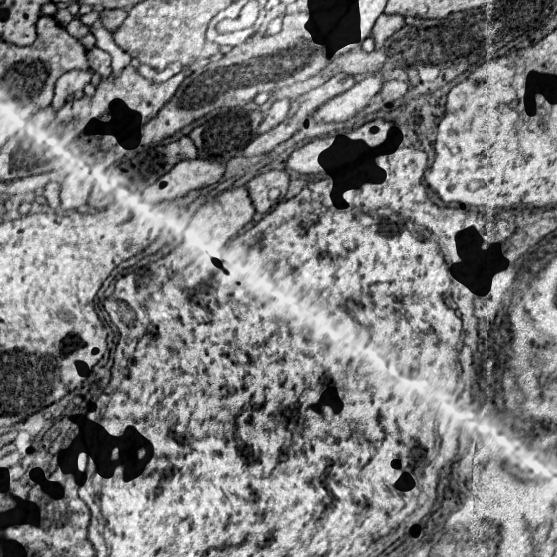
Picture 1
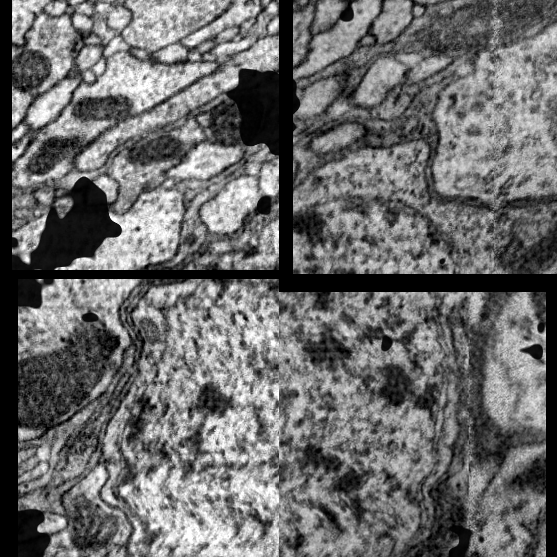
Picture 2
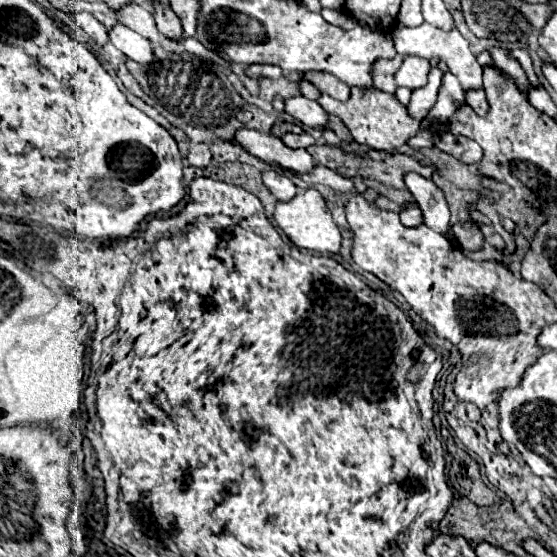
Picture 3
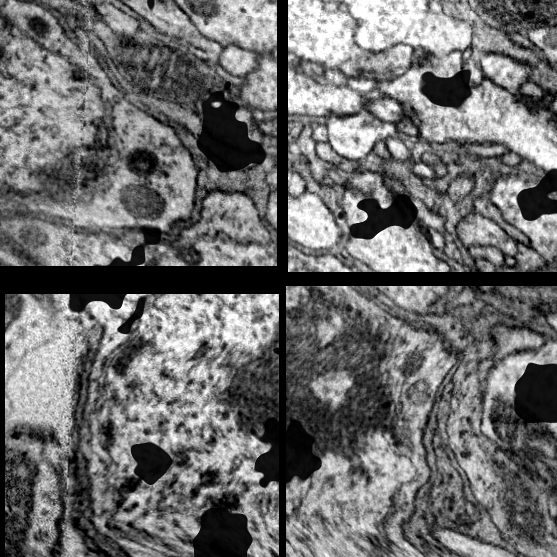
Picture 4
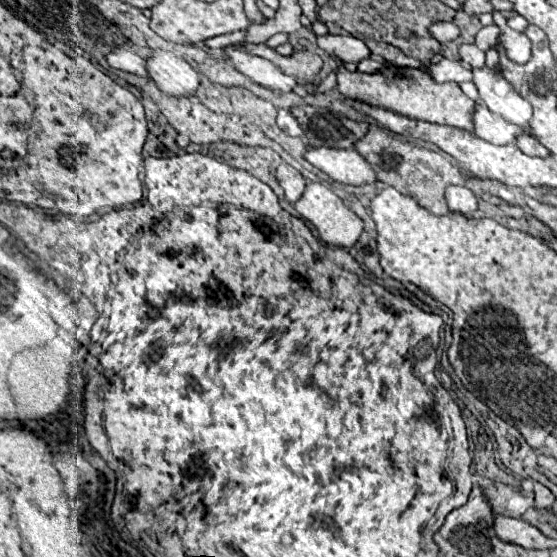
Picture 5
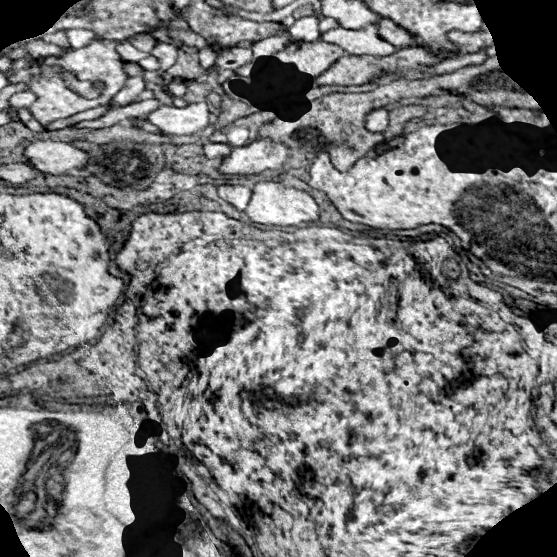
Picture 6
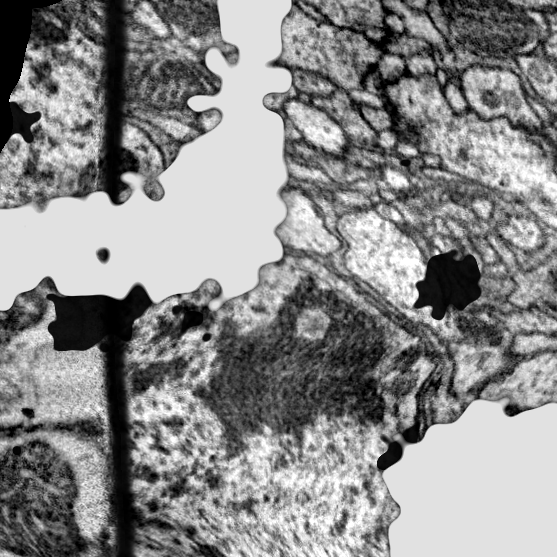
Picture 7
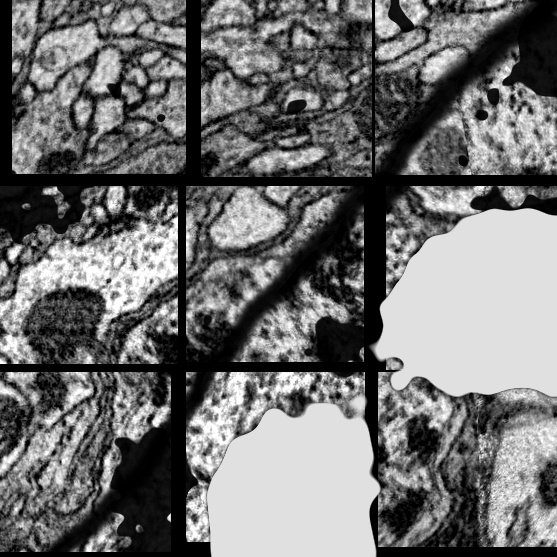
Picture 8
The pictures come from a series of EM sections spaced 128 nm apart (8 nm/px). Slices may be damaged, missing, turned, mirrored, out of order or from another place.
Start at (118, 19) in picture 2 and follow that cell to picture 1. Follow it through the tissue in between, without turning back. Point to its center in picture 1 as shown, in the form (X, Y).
(110, 19)

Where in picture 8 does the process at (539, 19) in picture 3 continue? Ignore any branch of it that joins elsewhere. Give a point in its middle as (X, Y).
(54, 4)

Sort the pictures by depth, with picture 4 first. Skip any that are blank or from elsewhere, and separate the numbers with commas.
4, 7, 3, 8, 6, 5, 2, 1

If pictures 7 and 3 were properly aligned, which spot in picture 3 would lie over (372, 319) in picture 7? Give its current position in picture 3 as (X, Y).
(375, 312)

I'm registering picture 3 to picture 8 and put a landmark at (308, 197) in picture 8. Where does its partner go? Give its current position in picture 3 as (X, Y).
(261, 188)

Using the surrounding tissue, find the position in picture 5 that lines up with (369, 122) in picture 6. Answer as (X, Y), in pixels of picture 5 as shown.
(444, 192)

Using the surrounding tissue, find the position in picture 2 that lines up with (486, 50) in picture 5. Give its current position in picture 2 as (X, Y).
(81, 41)

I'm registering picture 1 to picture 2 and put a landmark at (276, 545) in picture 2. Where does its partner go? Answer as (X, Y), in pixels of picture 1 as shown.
(252, 540)

